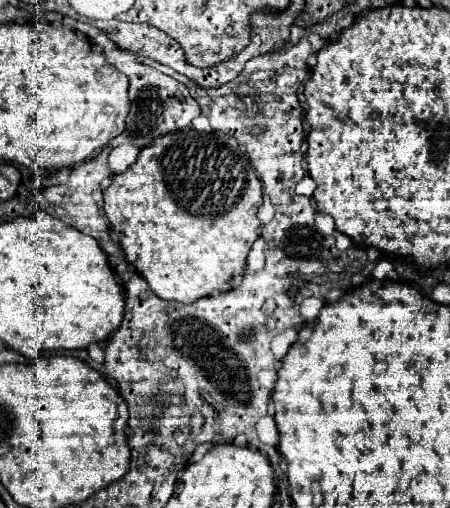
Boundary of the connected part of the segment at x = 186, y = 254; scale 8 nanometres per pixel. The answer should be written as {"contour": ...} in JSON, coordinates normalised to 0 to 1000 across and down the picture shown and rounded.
{"contour":[[[402,254],[402,258],[389,258],[389,262],[353,270],[349,278],[340,278],[340,285],[313,293],[304,317],[282,337],[260,341],[247,352],[247,364],[229,376],[229,384],[233,384],[233,423],[242,431],[247,455],[260,463],[264,482],[278,494],[282,518],[296,522],[296,530],[309,541],[322,545],[322,553],[331,557],[331,565],[340,569],[340,577],[349,585],[358,585],[358,589],[384,589],[384,593],[402,593],[402,596],[429,596],[429,593],[438,593],[447,585],[473,581],[478,573],[500,573],[504,553],[513,545],[540,537],[549,498],[553,498],[562,474],[576,467],[571,463],[571,447],[580,443],[580,435],[571,431],[571,415],[576,415],[576,407],[584,400],[580,396],[580,356],[571,352],[567,337],[558,333],[549,305],[531,293],[531,281],[518,270],[500,266],[500,262],[447,262],[447,258],[433,258],[433,254]]]}

